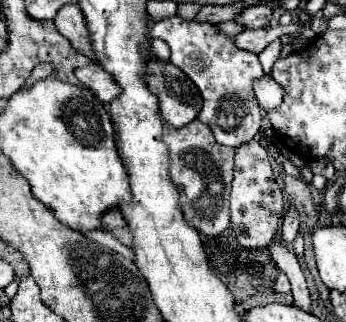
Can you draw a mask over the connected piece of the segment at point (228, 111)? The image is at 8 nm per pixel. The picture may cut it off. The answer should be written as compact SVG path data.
M175 16L155 22L151 28L151 38L161 38L169 44L171 62L181 68L199 88L203 108L197 114L197 120L211 128L215 140L231 148L253 140L261 126L261 110L253 92L253 80L259 80L263 76L257 54L239 50L233 44L233 36L221 34L217 24L183 20Z

